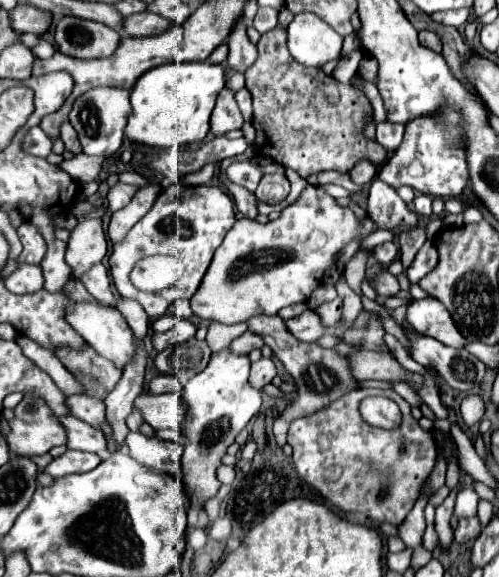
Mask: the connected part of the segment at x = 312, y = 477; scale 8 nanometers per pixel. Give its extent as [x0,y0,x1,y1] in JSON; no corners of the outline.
[287,388,437,526]

